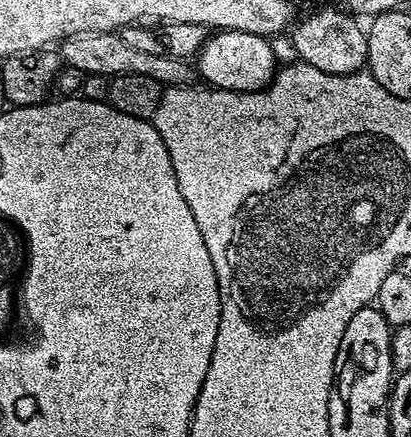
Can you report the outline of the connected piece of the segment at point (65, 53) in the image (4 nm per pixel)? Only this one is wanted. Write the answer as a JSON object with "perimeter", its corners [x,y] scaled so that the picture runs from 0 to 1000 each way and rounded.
{"perimeter":[[[197,73],[156,89],[146,110],[146,133],[161,149],[197,158],[207,172],[311,172],[343,167],[353,176],[372,176],[409,199],[462,199],[477,188],[479,162],[453,135],[423,135],[418,126],[382,121],[341,121],[316,103],[304,103],[297,78],[265,73]]]}

